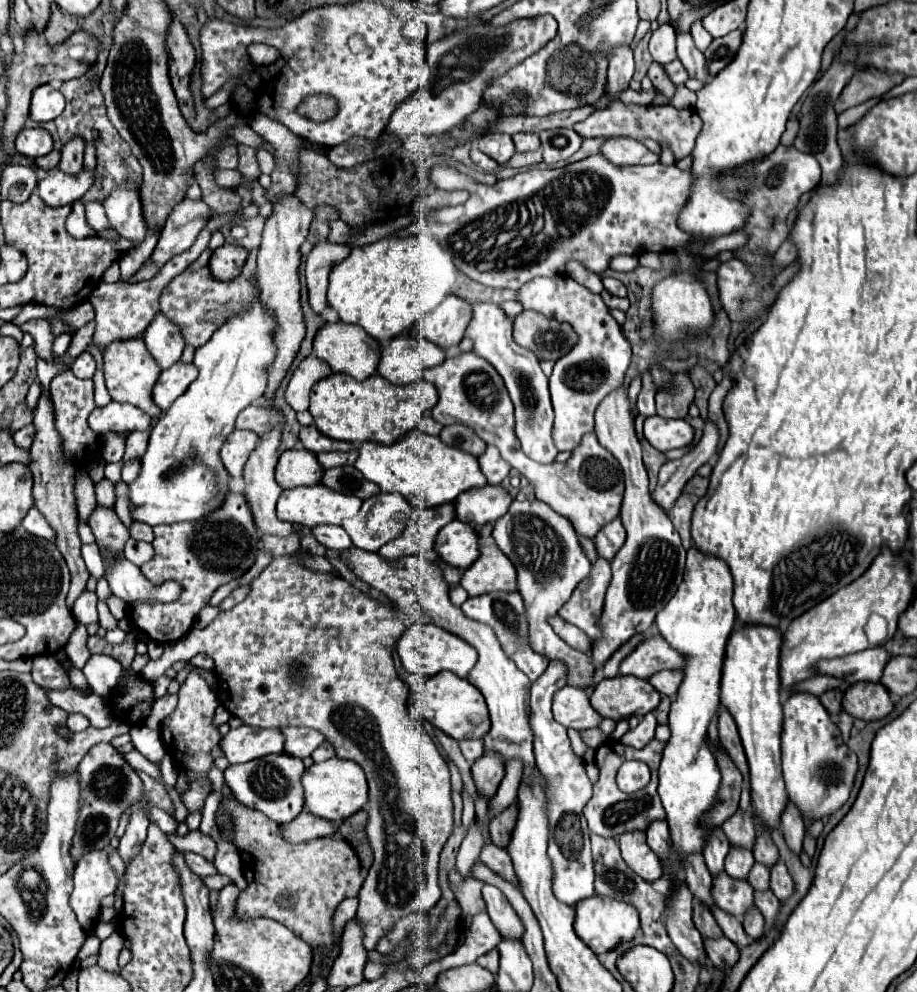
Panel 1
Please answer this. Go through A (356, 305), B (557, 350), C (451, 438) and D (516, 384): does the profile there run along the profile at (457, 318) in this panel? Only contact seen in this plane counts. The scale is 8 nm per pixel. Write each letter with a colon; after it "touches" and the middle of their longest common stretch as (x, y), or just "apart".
A: touches (424, 316)
B: apart
C: apart
D: touches (470, 320)

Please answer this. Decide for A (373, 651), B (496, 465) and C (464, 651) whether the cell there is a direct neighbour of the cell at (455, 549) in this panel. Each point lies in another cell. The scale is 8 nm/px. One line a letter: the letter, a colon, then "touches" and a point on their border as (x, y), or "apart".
A: apart
B: apart
C: apart

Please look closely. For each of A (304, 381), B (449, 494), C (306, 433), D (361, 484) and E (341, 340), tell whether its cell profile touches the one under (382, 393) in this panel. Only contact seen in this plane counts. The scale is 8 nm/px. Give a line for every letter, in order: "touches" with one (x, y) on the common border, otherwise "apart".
A: touches (311, 389)
B: touches (386, 444)
C: touches (333, 438)
D: apart
E: touches (353, 376)

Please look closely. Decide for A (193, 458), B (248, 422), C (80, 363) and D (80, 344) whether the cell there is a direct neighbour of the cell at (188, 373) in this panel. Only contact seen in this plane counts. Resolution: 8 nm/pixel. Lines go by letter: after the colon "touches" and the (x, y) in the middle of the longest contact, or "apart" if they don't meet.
A: touches (187, 387)
B: apart
C: apart
D: apart

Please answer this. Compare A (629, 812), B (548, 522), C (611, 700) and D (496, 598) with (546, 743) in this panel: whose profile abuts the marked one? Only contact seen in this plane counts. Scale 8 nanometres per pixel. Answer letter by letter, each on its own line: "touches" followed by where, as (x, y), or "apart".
A: touches (587, 802)
B: touches (564, 668)
C: apart
D: touches (542, 674)

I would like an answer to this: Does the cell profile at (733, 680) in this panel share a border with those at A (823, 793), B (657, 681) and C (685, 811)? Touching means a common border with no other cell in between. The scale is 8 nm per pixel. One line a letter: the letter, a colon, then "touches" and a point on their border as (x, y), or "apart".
A: touches (781, 750)
B: apart
C: touches (722, 666)

